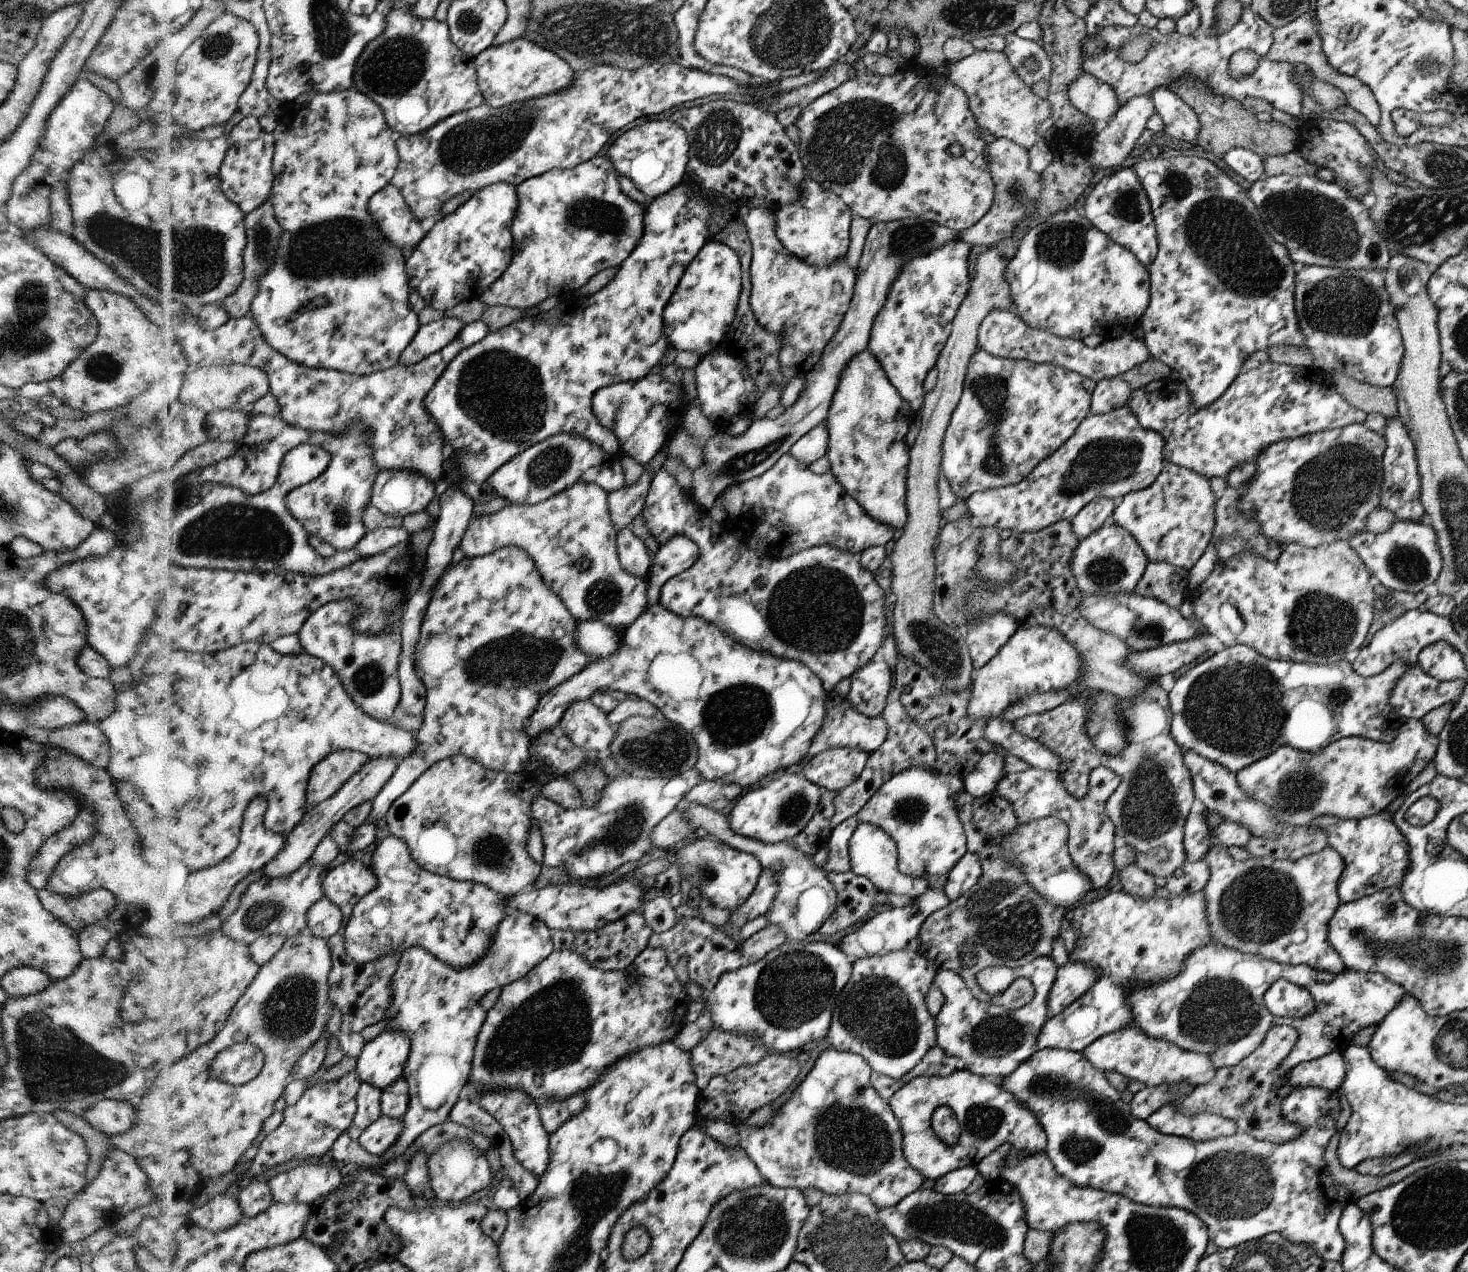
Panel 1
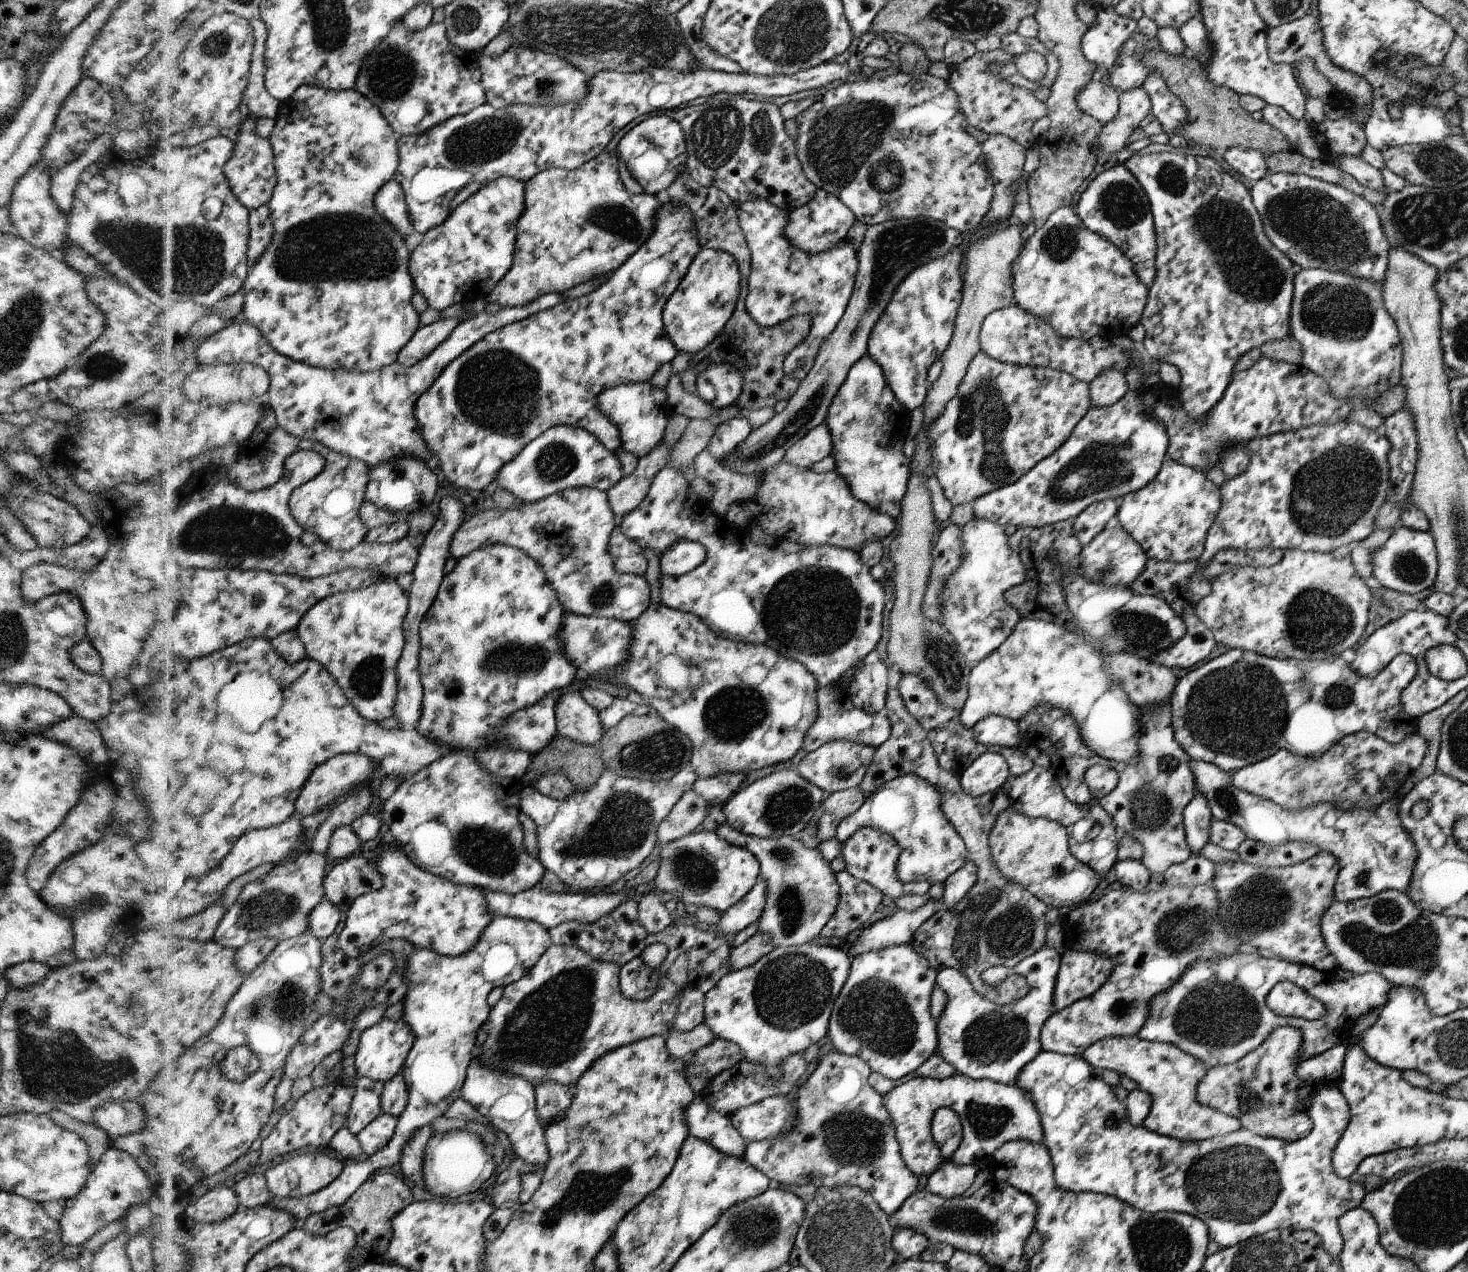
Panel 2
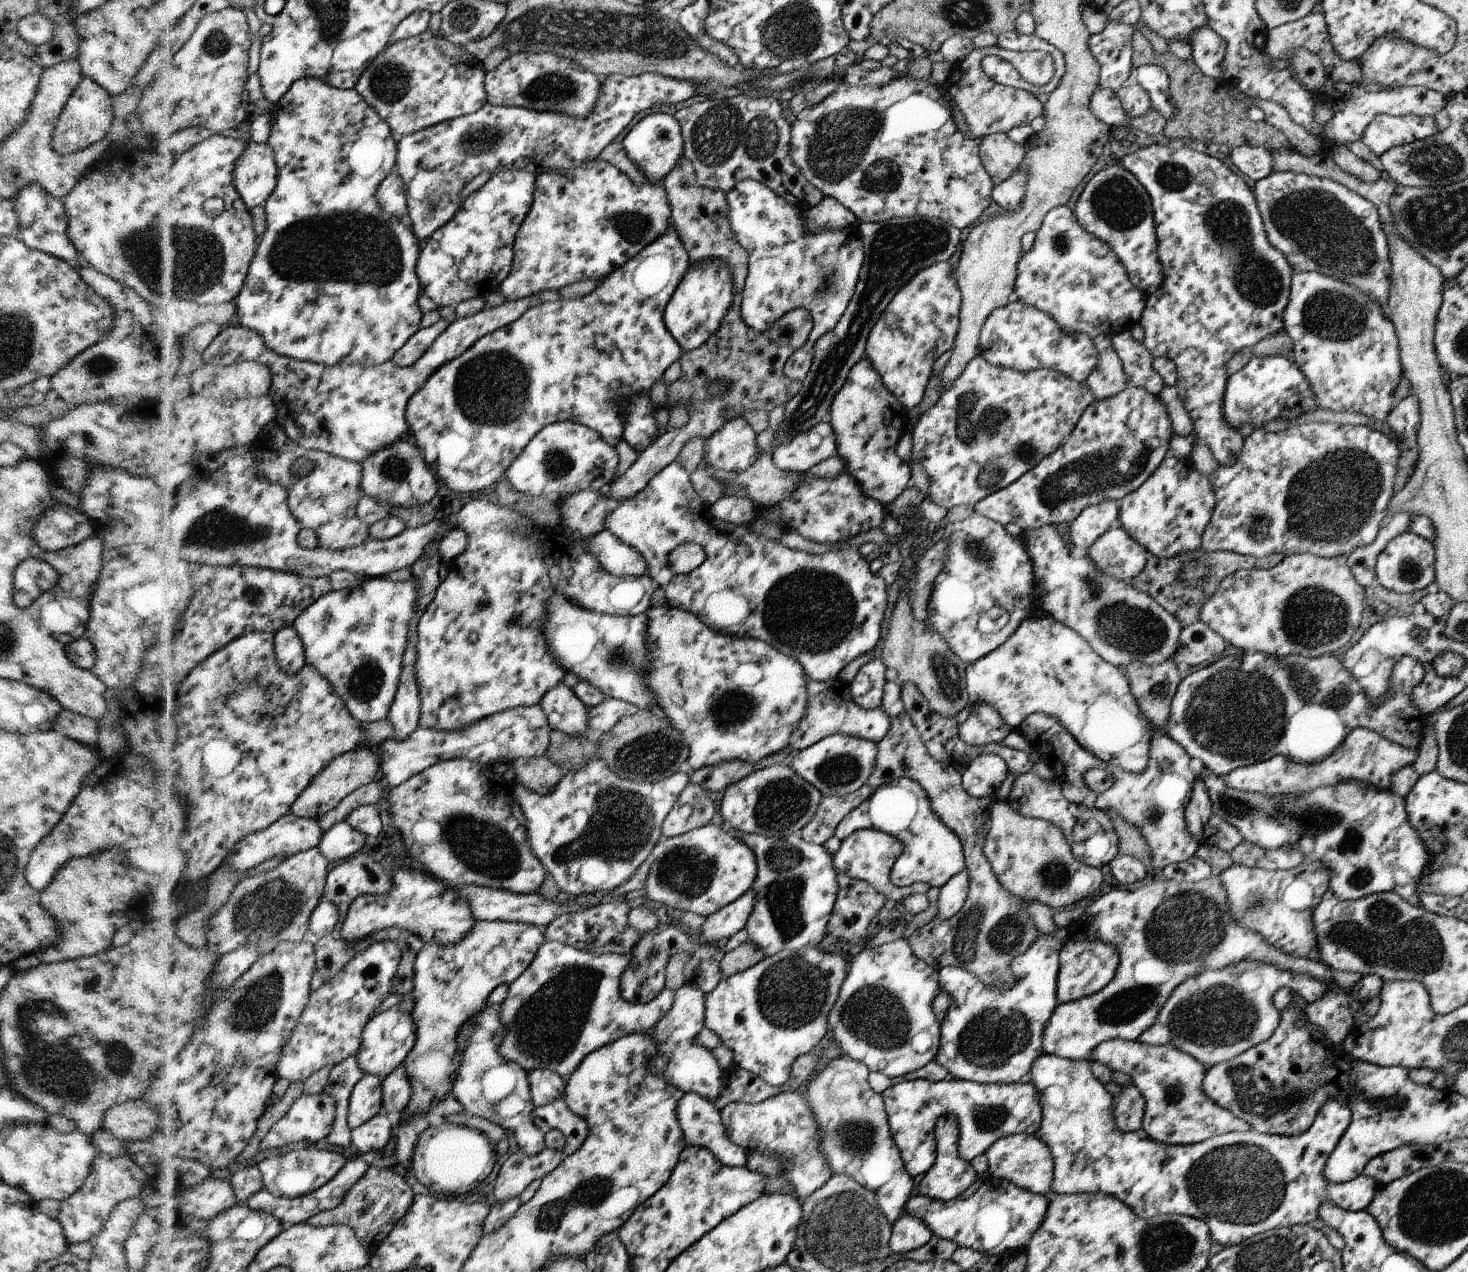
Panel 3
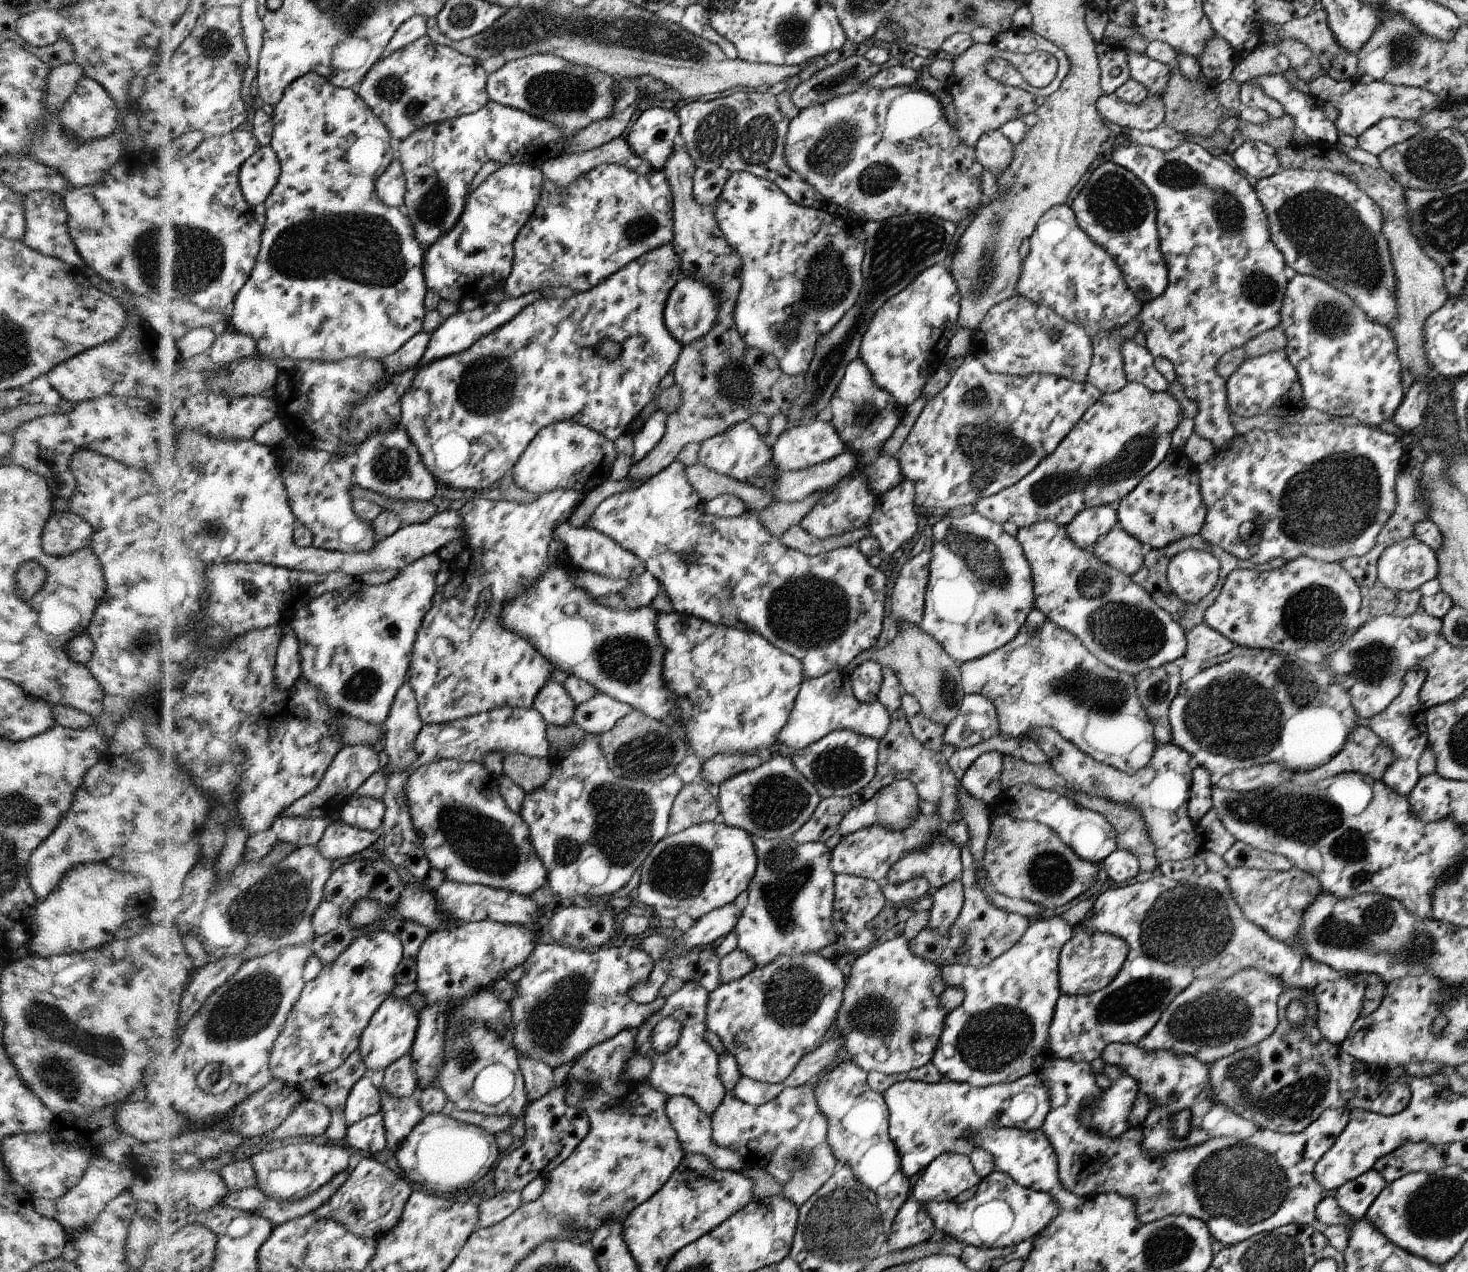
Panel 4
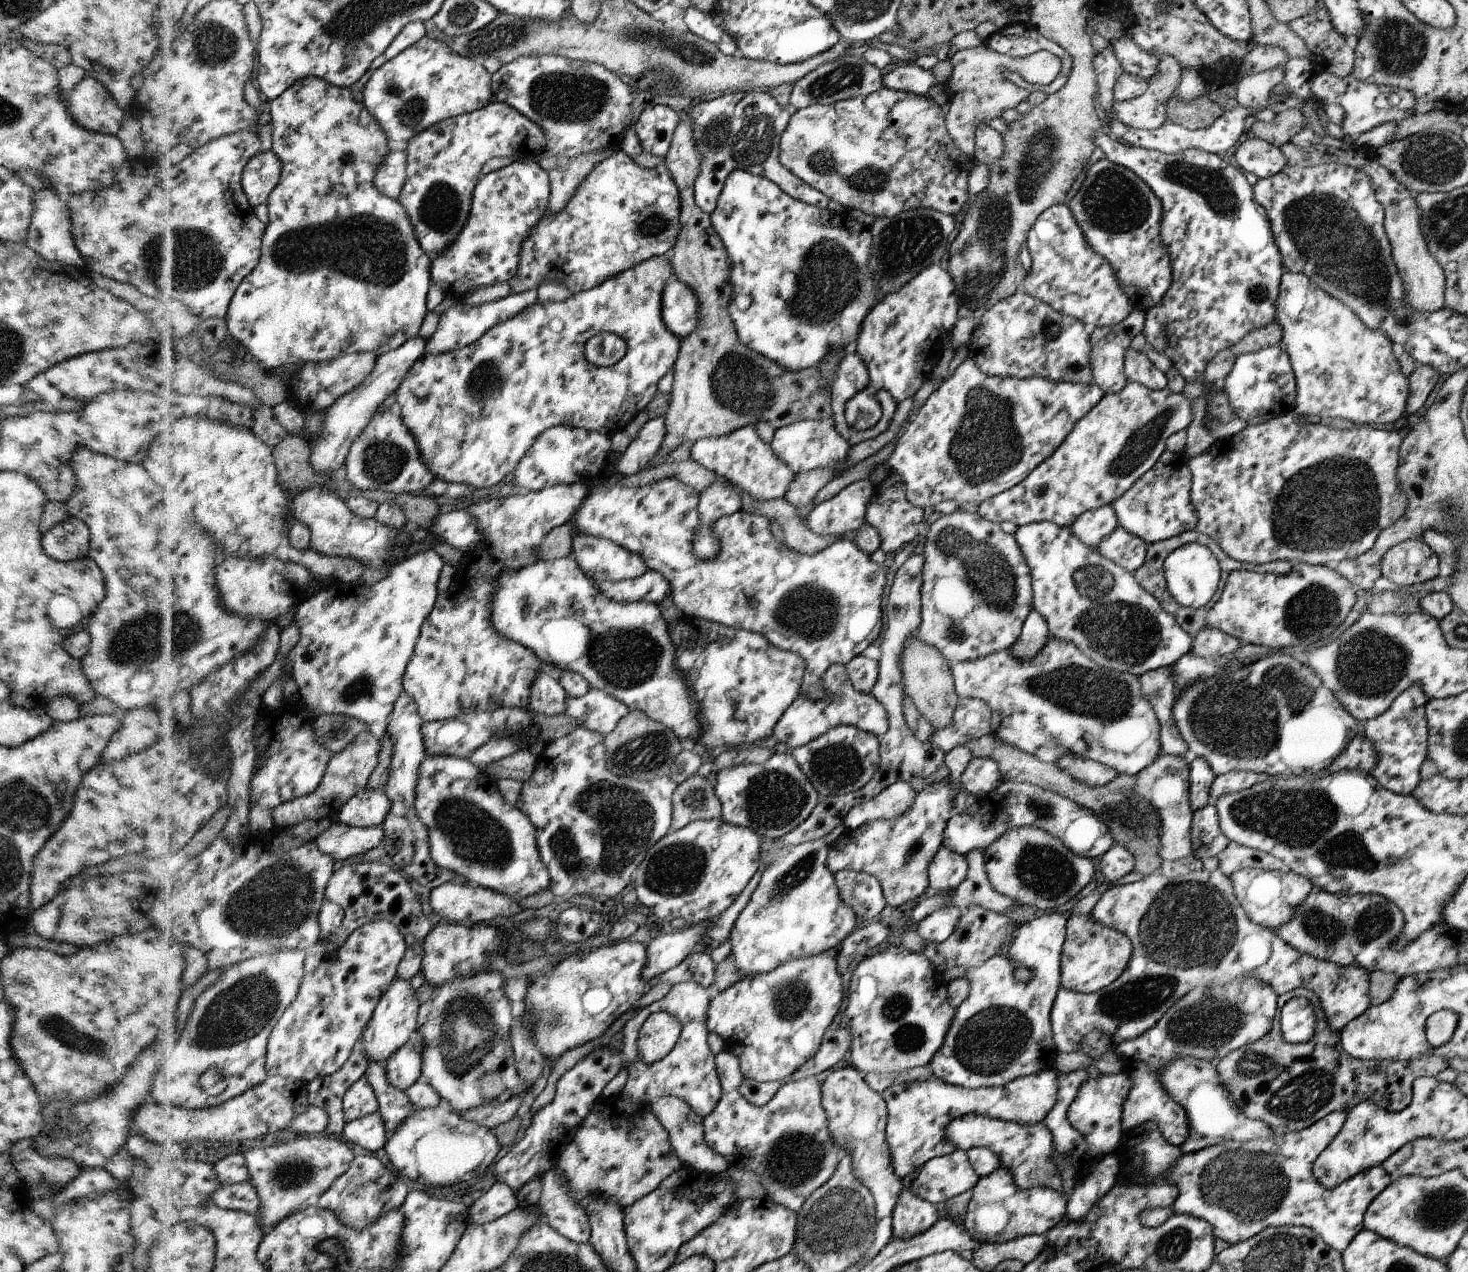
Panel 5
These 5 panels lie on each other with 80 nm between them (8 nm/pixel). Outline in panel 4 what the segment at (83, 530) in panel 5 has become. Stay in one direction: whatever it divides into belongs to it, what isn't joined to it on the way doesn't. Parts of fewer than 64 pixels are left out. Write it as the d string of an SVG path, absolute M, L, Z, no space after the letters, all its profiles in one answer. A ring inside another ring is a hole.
M72 511L49 514L41 534L42 550L53 557L71 555L91 544L94 527Z

